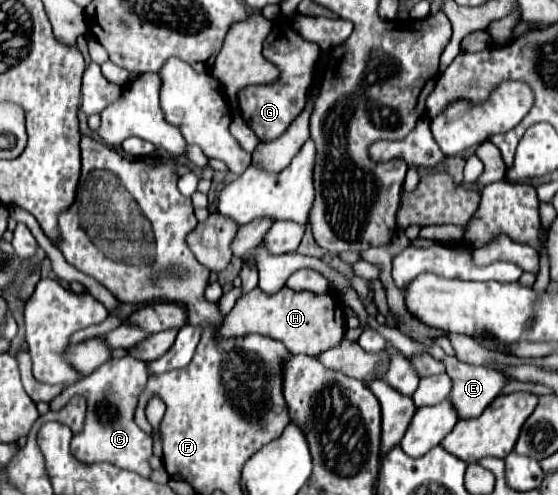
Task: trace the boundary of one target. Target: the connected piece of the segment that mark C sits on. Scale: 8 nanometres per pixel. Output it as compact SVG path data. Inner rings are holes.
M124 356L118 360L104 362L96 372L84 376L82 380L72 384L72 388L66 388L64 392L60 392L60 396L56 396L50 402L50 410L56 412L62 406L66 406L66 402L74 394L82 394L88 400L88 408L94 412L94 422L84 424L82 431L72 437L70 450L76 459L86 464L110 462L114 466L138 472L140 476L148 478L150 474L148 458L152 456L152 438L144 430L140 430L134 422L134 410L146 380L148 372L144 362L132 356Z

